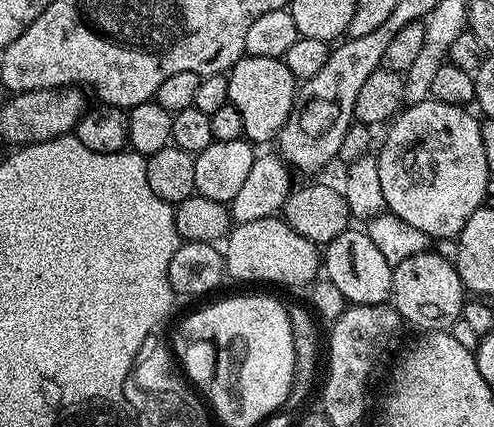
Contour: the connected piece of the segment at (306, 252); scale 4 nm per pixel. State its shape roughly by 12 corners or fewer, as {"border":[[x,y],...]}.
{"border":[[282,217],[238,224],[225,270],[243,282],[316,281],[321,250]]}

